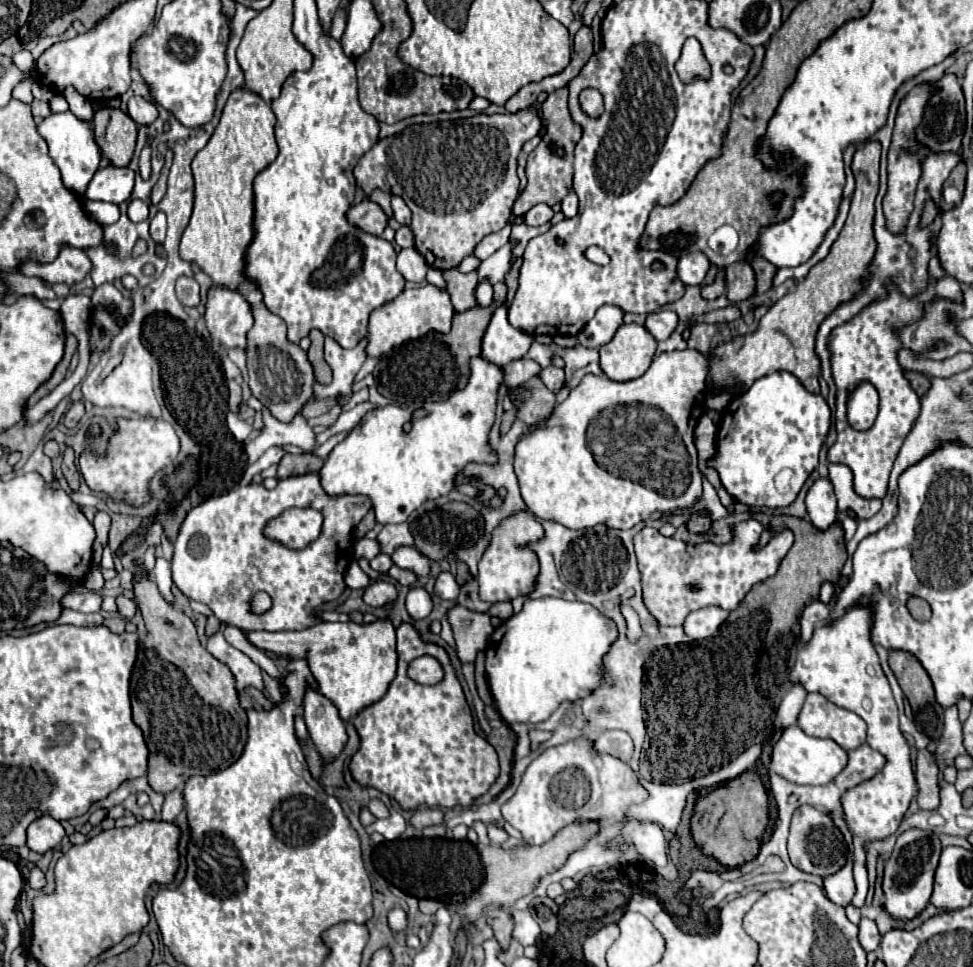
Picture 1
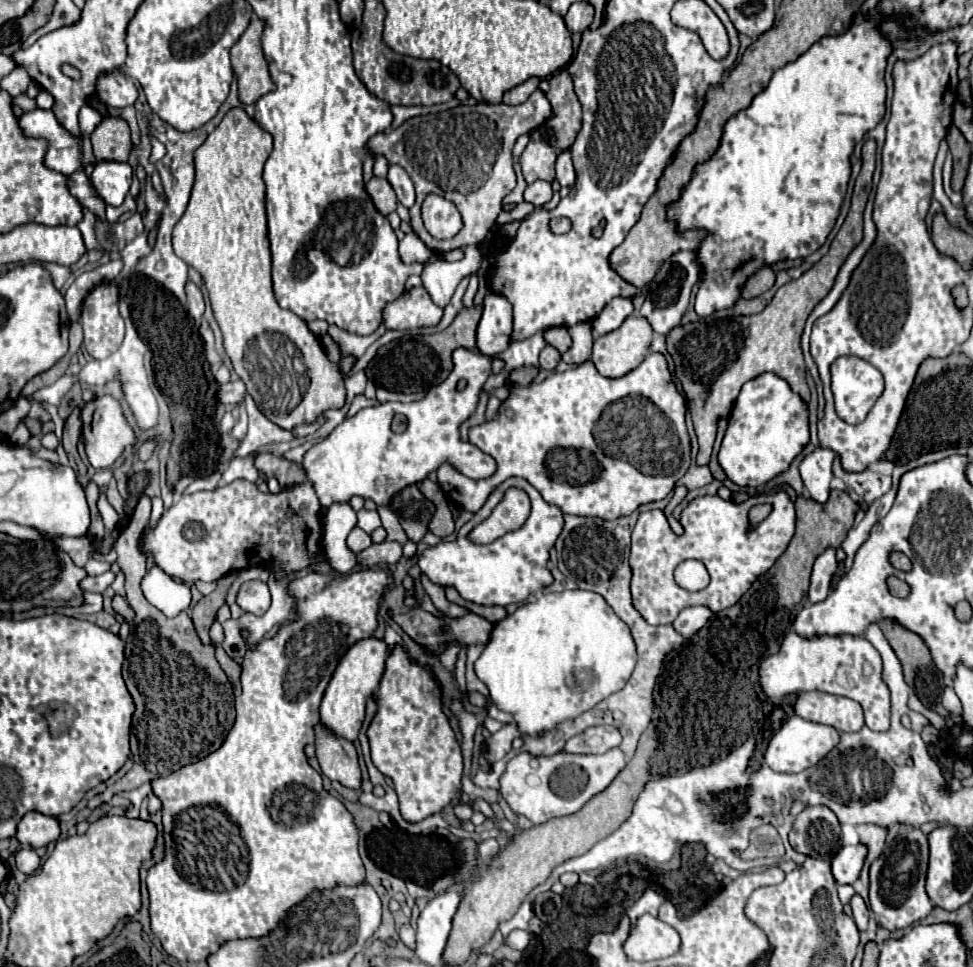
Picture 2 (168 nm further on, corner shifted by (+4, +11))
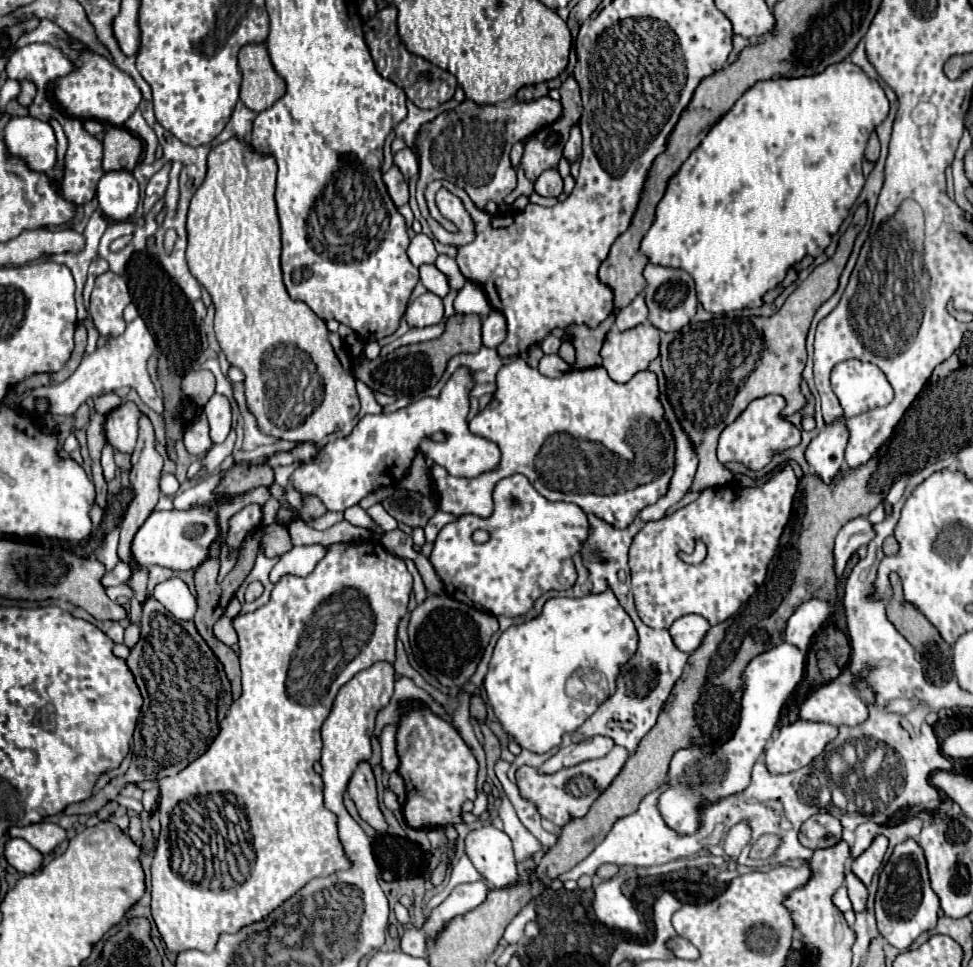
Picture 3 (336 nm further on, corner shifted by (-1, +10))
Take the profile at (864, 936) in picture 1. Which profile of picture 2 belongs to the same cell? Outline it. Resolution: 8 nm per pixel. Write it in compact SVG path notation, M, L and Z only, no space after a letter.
M855 894L849 904L853 908L853 920L855 920L855 924L859 926L859 930L865 930L867 922L869 922L869 908L867 908L867 904L863 902L863 898L859 894Z

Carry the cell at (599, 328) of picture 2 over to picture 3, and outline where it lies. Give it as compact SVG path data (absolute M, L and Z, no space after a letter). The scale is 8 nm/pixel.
M638 295L630 305L616 311L614 325L618 331L626 331L626 329L632 329L640 323L646 323L646 319L648 319L648 309L644 303L644 295Z

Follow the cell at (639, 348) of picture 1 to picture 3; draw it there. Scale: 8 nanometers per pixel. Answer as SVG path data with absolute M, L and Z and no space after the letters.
M640 323L630 331L610 329L602 345L602 365L616 383L630 381L636 373L648 369L650 361L658 357L660 331L652 323Z

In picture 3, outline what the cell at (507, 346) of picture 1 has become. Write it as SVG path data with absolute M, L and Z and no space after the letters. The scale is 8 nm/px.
M490 311L490 315L482 321L482 343L490 349L496 349L498 343L506 339L506 319L502 319L500 311Z

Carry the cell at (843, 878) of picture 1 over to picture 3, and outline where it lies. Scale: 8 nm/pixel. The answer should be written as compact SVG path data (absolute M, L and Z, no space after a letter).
M876 835L874 841L872 841L872 845L862 855L858 855L856 859L852 859L852 867L850 869L854 871L854 875L864 885L870 885L872 875L878 871L878 867L882 863L886 847L888 847L888 839L884 835Z

